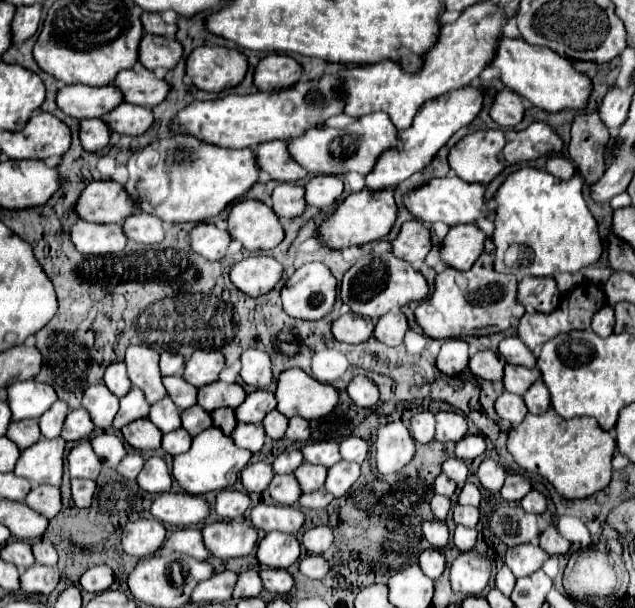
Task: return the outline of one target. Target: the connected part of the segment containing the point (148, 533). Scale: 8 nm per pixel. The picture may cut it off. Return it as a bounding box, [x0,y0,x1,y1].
[122,518,166,558]

